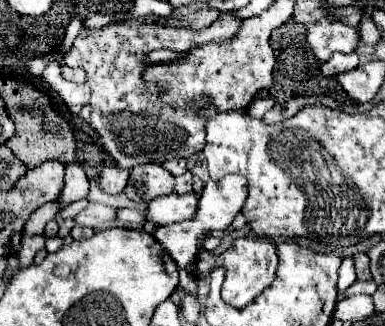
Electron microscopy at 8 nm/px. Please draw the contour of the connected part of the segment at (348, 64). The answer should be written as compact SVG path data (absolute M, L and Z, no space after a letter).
M352 52L352 54L334 54L328 62L324 62L320 66L320 72L324 76L338 76L338 74L344 74L344 72L350 72L358 66L358 54Z

